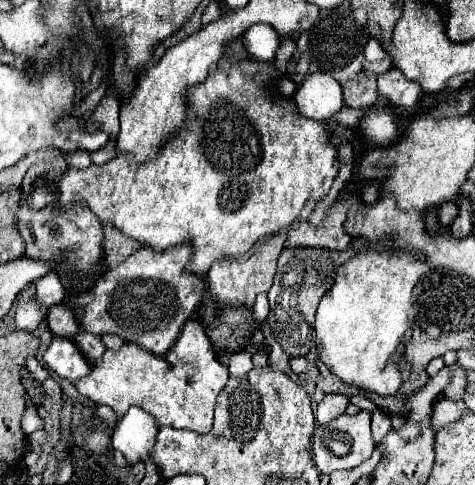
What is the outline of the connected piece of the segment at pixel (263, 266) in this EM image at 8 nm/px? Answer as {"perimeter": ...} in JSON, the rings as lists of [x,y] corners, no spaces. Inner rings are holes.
{"perimeter":[[[285,234],[271,238],[271,242],[263,242],[251,256],[245,258],[223,258],[213,262],[209,274],[207,274],[207,284],[209,284],[209,294],[219,302],[219,304],[243,304],[243,306],[253,306],[255,296],[259,292],[269,292],[277,268],[277,258],[283,250]]]}

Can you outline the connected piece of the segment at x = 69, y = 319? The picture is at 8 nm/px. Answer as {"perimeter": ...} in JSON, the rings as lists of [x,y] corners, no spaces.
{"perimeter":[[[57,304],[49,310],[49,316],[47,316],[47,322],[49,322],[49,328],[55,336],[65,336],[65,338],[73,338],[77,332],[79,332],[79,324],[75,320],[75,314],[69,306],[65,304]]]}

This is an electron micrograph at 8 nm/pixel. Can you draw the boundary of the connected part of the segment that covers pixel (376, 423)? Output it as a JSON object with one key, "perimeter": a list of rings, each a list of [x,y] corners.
{"perimeter":[[[377,408],[377,410],[373,412],[373,440],[379,442],[379,440],[389,432],[389,430],[391,430],[389,414]]]}

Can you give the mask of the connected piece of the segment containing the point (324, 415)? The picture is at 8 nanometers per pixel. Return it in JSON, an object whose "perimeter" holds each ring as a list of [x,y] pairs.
{"perimeter":[[[325,394],[325,398],[315,408],[315,418],[319,424],[327,424],[337,416],[345,414],[349,398],[343,394]]]}

